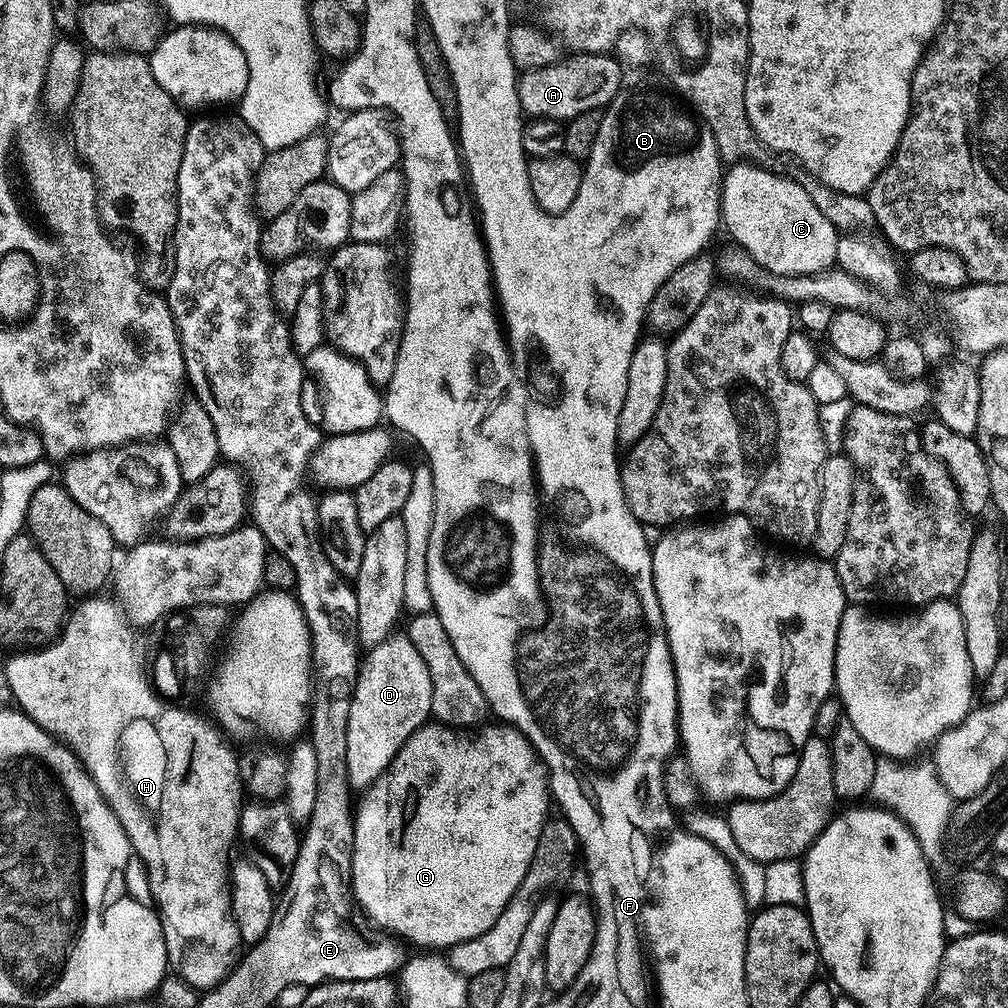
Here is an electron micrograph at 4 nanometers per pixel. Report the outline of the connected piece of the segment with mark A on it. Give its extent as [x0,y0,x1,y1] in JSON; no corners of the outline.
[516,54,622,122]

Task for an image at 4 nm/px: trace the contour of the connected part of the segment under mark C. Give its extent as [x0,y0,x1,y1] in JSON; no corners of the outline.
[721,162,839,277]

